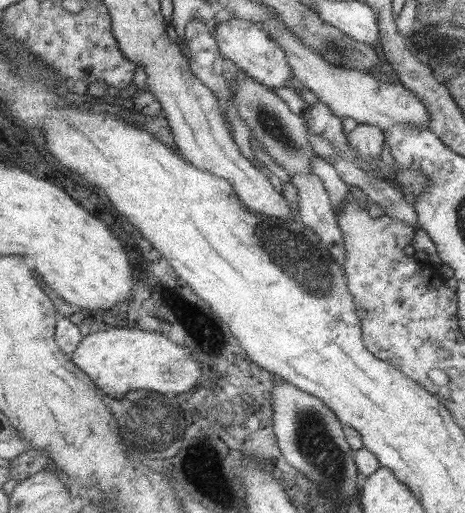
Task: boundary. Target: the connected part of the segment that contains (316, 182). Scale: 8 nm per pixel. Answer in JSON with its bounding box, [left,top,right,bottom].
[291,172,346,269]

